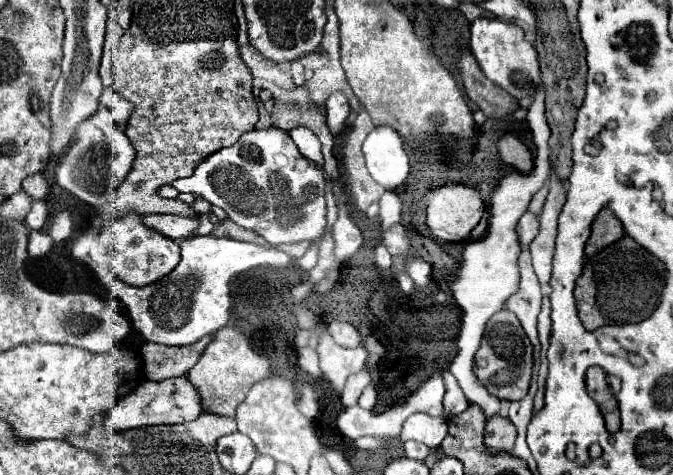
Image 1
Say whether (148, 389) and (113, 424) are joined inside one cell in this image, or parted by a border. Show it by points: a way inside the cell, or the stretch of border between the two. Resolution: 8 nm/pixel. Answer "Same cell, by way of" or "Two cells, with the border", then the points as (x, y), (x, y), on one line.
Same cell, by way of (131, 407)

